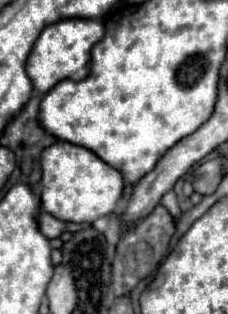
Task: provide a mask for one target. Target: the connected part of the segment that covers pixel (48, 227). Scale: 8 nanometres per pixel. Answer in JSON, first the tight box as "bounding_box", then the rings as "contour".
{"bounding_box":[40,212,66,238],"contour":[[[42,212],[40,214],[40,230],[42,230],[42,234],[46,236],[46,238],[58,238],[64,230],[66,230],[66,224],[64,222],[60,222],[58,218],[54,218],[52,214],[48,214],[48,212]]]}

